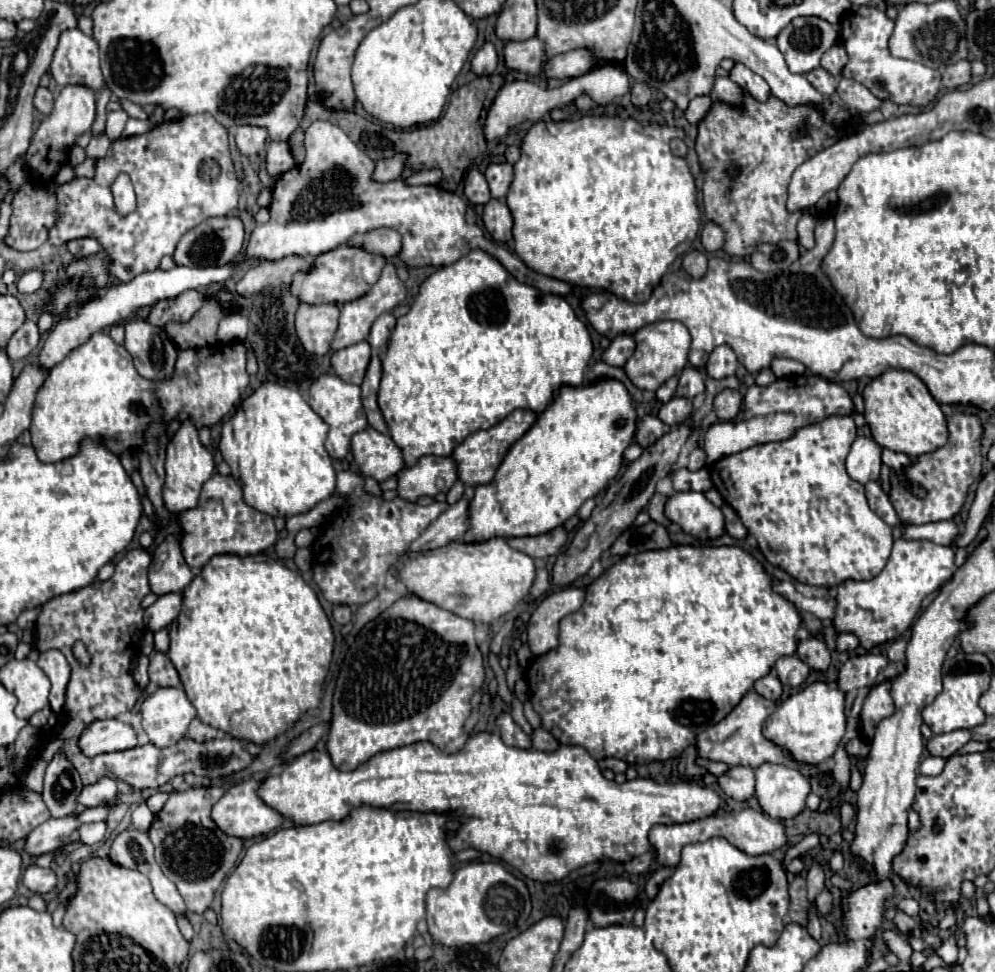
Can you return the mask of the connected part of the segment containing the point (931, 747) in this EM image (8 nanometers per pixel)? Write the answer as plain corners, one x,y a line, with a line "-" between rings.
959,729
959,731
951,731
951,733
943,733
943,735
933,735
927,743
927,751
933,757
943,757
949,759
951,755
955,755
961,747
965,747
971,741
971,733
967,729

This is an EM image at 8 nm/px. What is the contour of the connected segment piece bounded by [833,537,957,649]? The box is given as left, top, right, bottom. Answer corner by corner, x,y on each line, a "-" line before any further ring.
901,537
893,543
891,557
877,577
871,581
849,579
845,585
841,583
837,587
837,615
833,625
839,633
855,633
861,639
861,645
867,649
897,639
911,627
921,609
921,601
947,583
955,569
955,551
951,547
937,545
933,541
907,541

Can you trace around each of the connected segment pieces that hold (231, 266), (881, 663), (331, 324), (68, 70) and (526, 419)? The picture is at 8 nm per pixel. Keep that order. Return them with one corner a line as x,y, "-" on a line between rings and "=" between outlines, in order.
231,261
231,263
223,265
223,267
179,267
177,265
177,267
169,269
169,271
163,271
163,269
145,271
143,275
137,275
129,283
121,283
121,285
109,287
103,297
97,297
97,299
81,303
77,307
77,315
75,317
71,317
71,315
59,317
59,321
49,331
49,335
47,335
47,339
45,339
43,347
41,347
39,365
49,371
53,365
59,365
69,355
71,349
83,345
93,333
103,331
103,329
107,329
111,325
117,325
117,323
121,323
121,319
127,321
139,309
151,307
151,305
155,305
155,303
159,303
163,299
177,299
181,293
185,293
189,289
205,287
205,285
211,285
211,283
223,283
229,277
233,277
237,267
239,267
237,261
=
857,655
847,659
847,663
841,667
839,671
839,689
845,693
845,713
847,717
851,715
851,707
853,707
853,699
855,693
865,689
865,687
873,687
877,681
879,671
889,663
887,657
883,655
=
301,303
295,315
297,335
311,355
325,355
331,349
339,325
337,305
305,305
=
67,29
59,37
57,51
51,63
53,79
65,85
83,85
95,93
105,87
99,67
99,45
79,29
=
517,409
511,415
507,415
501,423
497,423
495,427
487,429
487,431
475,431
471,433
455,451
453,451
453,459
457,461
457,469
459,469
459,479
465,485
483,485
483,483
491,483
491,479
495,477
495,471
499,469
503,457
507,455
507,451
511,449
513,443
517,443
537,421
537,413
531,409

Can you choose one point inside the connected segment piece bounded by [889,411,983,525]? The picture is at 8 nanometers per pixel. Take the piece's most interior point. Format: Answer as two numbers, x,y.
945,474

